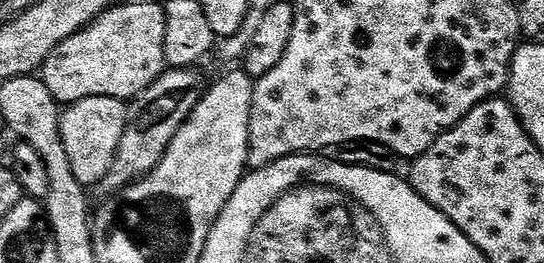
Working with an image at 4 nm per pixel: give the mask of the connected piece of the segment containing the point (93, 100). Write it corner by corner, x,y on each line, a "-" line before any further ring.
86,97
63,108
60,117
62,145
66,145
74,177
78,177
85,189
95,188
102,181
102,177
110,173
110,165
114,165
116,160
127,120
128,107
125,100
114,97

